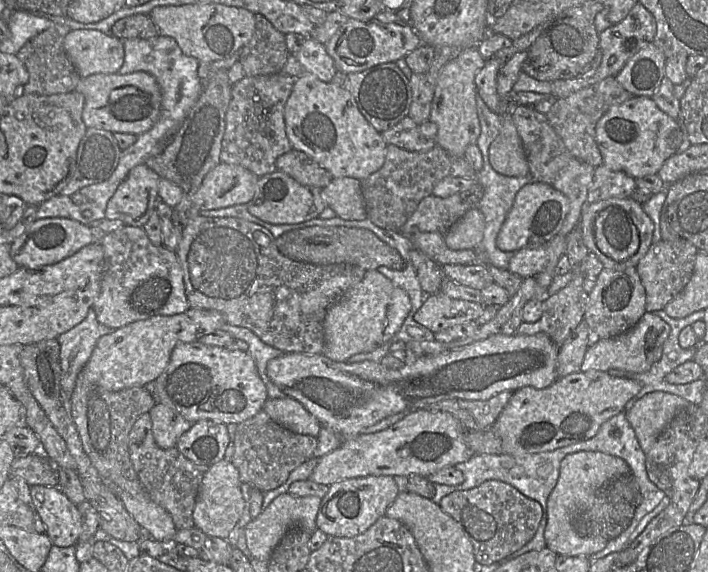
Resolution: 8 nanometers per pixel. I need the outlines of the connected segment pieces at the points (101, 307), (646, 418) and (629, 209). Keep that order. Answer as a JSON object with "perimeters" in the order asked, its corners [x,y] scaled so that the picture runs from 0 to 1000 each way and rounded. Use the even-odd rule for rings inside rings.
{"perimeters":[[[[175,393],[161,406],[151,407],[143,420],[143,427],[147,435],[143,502],[141,512],[130,533],[138,563],[164,577],[191,561],[222,551],[249,551],[268,538],[261,512],[258,474],[250,442],[230,428],[218,428],[202,397]]],[[[924,684],[900,699],[890,715],[883,715],[886,734],[911,794],[956,722],[973,706],[960,692]]],[[[864,344],[856,350],[829,355],[818,388],[823,423],[838,441],[853,469],[880,474],[898,467],[921,428],[924,390],[911,372],[907,357],[891,344]],[[859,449],[866,455],[860,455]]]]}

